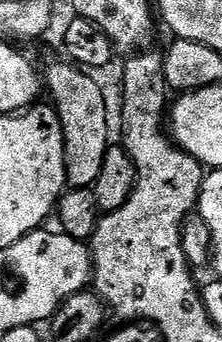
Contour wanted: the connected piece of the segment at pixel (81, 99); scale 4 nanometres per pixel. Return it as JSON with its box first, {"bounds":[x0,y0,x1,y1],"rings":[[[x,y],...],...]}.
{"bounds":[42,62,108,188],"rings":[[[69,62],[52,63],[42,71],[46,91],[52,94],[51,102],[60,116],[64,130],[64,164],[66,165],[66,183],[69,188],[91,188],[102,173],[102,161],[106,157],[108,140],[108,103],[104,100],[104,91],[91,79],[87,70]]]}

